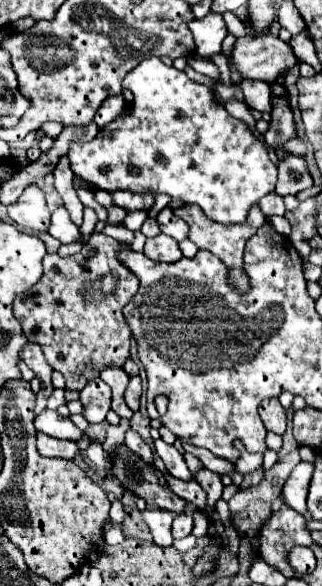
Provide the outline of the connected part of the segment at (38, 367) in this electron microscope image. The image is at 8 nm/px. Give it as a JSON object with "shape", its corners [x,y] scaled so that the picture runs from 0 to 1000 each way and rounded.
{"shape":[[[81,585],[75,596],[62,599],[62,613],[112,637],[112,643],[130,650],[130,664],[118,671],[118,677],[155,677],[161,671],[161,626],[149,623],[137,602],[130,602],[130,592],[112,589],[112,585]]]}

